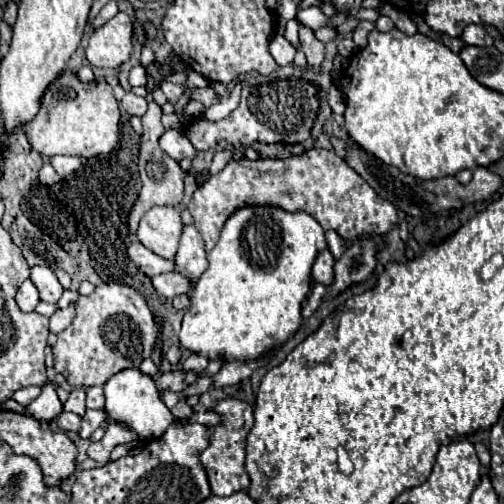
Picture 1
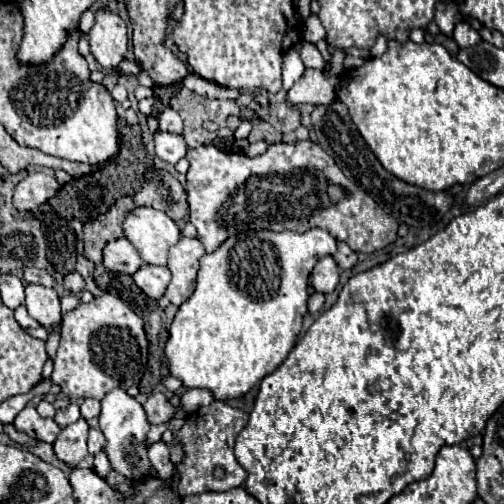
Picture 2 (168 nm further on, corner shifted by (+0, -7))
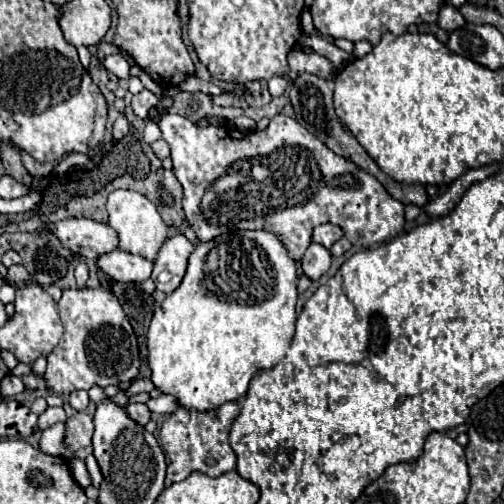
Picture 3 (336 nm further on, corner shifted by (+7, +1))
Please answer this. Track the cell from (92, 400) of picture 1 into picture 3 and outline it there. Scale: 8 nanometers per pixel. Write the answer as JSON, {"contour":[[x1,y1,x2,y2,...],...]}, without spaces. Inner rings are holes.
{"contour":[[75,390,71,396,69,396,69,404,75,408,75,410,85,410,87,404,89,404,89,396,85,390]]}

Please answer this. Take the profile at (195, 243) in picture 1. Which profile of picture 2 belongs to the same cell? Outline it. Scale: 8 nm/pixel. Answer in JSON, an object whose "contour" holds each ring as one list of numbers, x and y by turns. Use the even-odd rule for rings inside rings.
{"contour":[[182,236,176,246,170,248,168,256,168,268,172,272,172,280,166,288,166,298,174,304,180,306,188,296,192,296,196,288,196,272,198,272,198,262,204,256,204,246,196,238,186,238]]}

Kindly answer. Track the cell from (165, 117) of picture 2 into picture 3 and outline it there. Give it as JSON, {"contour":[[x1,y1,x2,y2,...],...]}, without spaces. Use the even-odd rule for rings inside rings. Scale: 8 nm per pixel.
{"contour":[[165,114,159,120,163,138,171,146,173,170,183,186,183,212,189,226,201,242,209,242,229,230,269,230,283,236,291,258,301,260,311,244,315,226,331,222,341,226,353,246,373,246,395,238,403,224,403,204,393,200,387,190,355,164,333,154,317,136,305,130,297,120,277,114,265,132,239,132,235,128,199,128,179,114]]}

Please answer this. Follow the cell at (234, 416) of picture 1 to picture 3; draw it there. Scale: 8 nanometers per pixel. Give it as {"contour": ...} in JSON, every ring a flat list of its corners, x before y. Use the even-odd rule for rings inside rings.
{"contour":[[225,402,213,410,205,410,205,412,197,412,197,410,187,410,187,408,179,408,175,410,169,420,165,420,165,424,161,426,161,446,167,454,167,478,165,484,173,484,173,482,181,482,185,480,189,474,193,472,203,472,207,476,221,476,229,470,237,468,237,456,231,450,227,436,231,430,233,420,239,416,241,408,235,402],[207,458,215,458,217,464,215,466,207,466,205,460]]}

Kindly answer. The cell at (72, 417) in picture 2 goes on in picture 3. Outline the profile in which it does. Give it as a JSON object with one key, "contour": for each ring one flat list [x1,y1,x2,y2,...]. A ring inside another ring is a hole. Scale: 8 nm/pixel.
{"contour":[[59,406,59,408,47,408,41,416,39,416,39,428,41,430,45,430,45,428,49,428,49,426,53,426,55,422,65,422,67,420,67,414,65,414,65,410]]}

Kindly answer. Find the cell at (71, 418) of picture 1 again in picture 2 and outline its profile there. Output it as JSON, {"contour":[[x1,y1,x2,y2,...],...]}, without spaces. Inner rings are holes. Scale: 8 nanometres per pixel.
{"contour":[[26,406,18,416,16,416,16,430,28,434,30,438,38,442,48,442,52,444,60,432,60,426,50,420,50,418,40,418,36,408]]}

